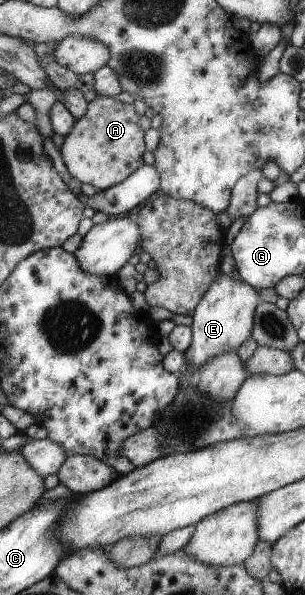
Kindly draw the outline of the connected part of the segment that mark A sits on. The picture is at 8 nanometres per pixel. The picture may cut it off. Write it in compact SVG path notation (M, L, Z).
M108 64L94 73L93 99L88 102L87 112L80 119L76 119L72 132L64 138L60 148L66 169L70 172L70 178L77 179L81 184L91 184L100 191L120 183L143 164L145 130L139 126L139 114L133 108L133 104L122 103L117 98L122 91L117 73Z

